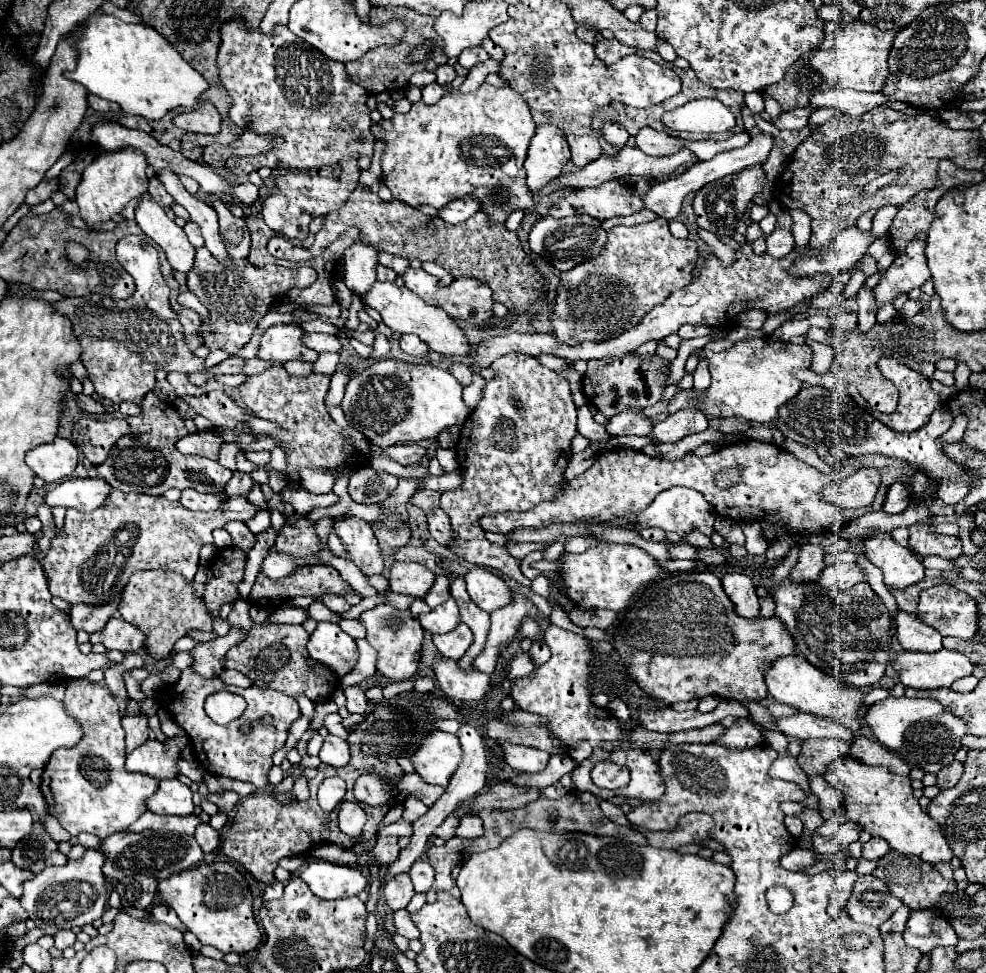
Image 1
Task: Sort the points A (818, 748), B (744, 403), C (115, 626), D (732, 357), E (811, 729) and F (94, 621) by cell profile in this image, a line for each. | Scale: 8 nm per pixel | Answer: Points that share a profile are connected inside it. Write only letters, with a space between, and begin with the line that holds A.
A
B D
C
E
F

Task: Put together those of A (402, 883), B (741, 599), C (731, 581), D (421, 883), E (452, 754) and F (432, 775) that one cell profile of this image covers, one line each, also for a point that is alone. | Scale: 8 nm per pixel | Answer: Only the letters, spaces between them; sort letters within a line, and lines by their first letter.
A
B C
D
E F

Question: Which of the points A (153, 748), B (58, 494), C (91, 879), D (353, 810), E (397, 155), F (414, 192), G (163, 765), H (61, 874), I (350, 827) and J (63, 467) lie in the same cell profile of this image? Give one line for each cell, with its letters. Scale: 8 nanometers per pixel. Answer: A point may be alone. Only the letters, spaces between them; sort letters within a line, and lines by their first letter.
A G
B
C H
D I
E F
J

